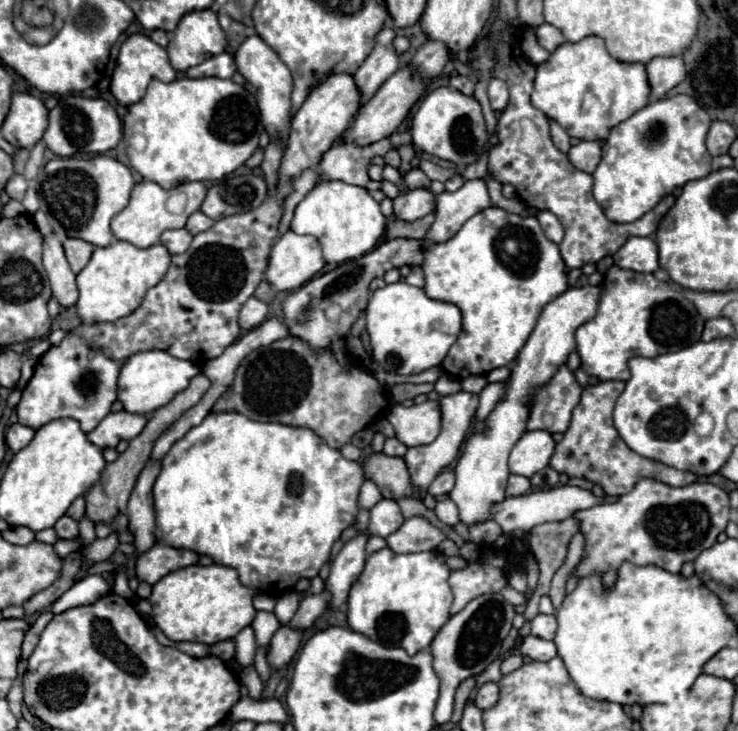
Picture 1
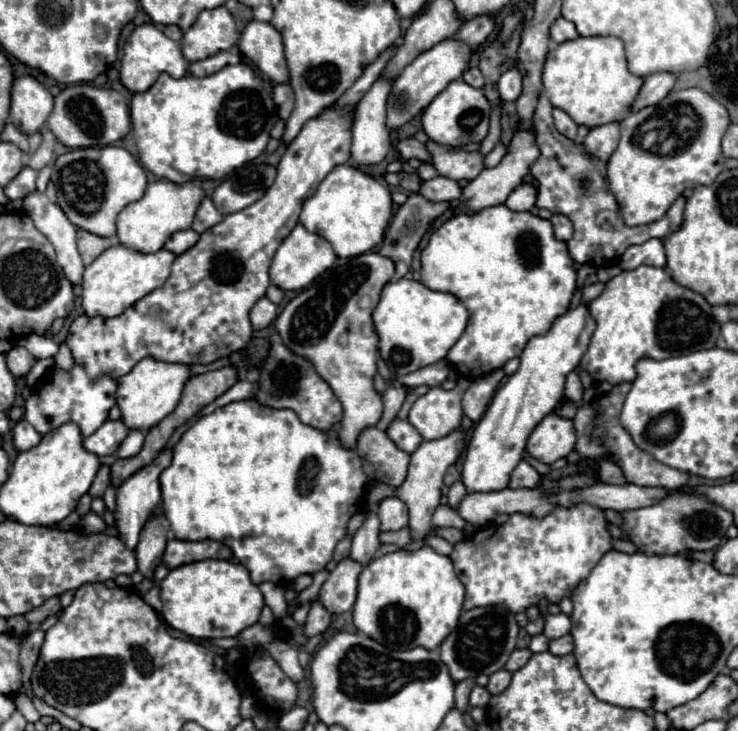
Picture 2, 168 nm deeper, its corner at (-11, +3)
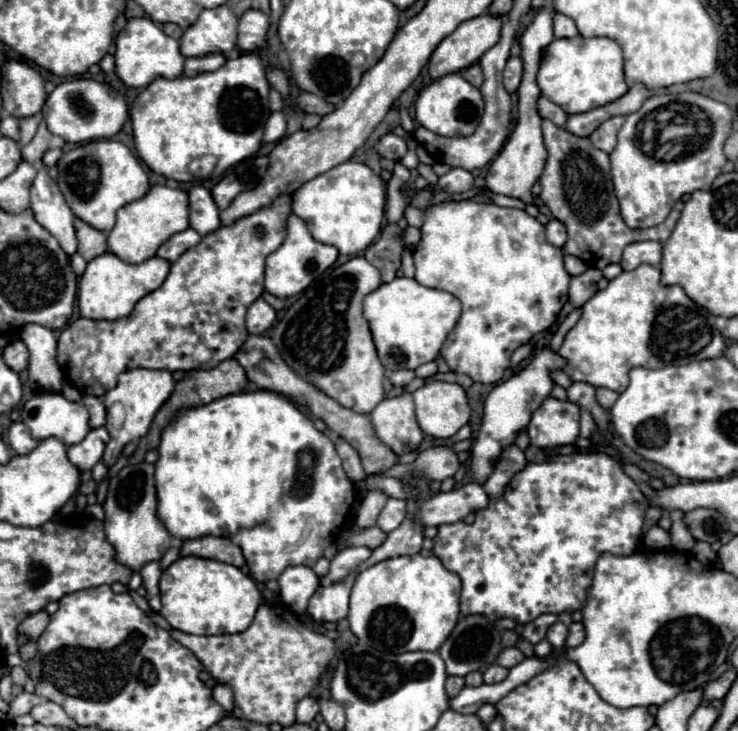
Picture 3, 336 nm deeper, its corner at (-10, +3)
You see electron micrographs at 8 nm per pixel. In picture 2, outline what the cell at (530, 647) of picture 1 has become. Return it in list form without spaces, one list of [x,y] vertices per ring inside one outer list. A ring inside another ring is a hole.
[[[565,635],[565,637],[559,637],[555,641],[549,643],[549,651],[555,653],[555,655],[567,655],[567,653],[573,653],[573,647],[571,647],[571,635]]]

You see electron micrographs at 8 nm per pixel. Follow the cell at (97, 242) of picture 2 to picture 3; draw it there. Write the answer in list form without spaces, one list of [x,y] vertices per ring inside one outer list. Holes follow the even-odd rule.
[[[80,219],[74,221],[74,227],[78,235],[78,253],[84,257],[84,261],[92,261],[94,257],[108,251],[108,241],[104,231],[98,231]]]

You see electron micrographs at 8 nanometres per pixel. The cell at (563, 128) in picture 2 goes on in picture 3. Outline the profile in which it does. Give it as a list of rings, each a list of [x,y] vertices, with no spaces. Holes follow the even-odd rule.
[[[540,97],[538,99],[538,113],[544,117],[544,119],[550,119],[554,125],[558,125],[558,127],[564,127],[566,125],[566,113],[556,105],[556,103],[552,103],[550,99],[546,99],[546,97]]]

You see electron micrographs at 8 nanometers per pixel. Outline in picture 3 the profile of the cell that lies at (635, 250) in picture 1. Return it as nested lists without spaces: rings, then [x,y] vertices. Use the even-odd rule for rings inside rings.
[[[642,241],[642,243],[632,243],[624,249],[620,265],[624,271],[632,271],[642,263],[660,267],[660,259],[662,259],[662,245],[656,241]]]

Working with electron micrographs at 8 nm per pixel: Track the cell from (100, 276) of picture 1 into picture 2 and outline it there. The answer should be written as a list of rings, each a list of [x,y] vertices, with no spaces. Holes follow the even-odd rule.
[[[123,245],[109,247],[103,251],[91,265],[85,267],[83,273],[83,293],[81,293],[81,305],[89,317],[101,315],[101,317],[117,317],[127,307],[131,307],[135,301],[151,293],[153,289],[161,287],[173,265],[175,255],[167,253],[165,249],[157,253],[137,253]]]

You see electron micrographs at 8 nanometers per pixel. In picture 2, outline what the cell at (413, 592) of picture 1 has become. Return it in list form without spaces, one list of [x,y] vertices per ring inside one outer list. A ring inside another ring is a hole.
[[[431,547],[417,551],[395,551],[365,565],[359,575],[357,601],[353,605],[355,627],[385,645],[387,649],[437,649],[455,629],[465,589],[455,577],[451,559],[435,553]]]

